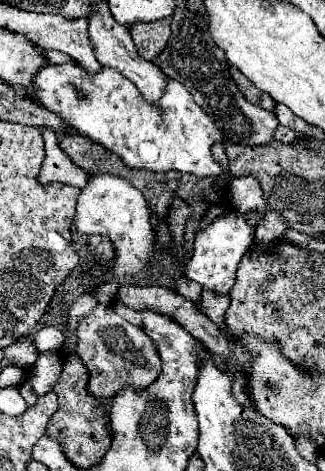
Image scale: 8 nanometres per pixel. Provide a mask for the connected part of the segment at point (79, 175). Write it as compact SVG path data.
M43 128L43 140L45 140L47 156L45 156L41 174L39 174L39 182L41 184L63 182L63 184L71 184L77 188L85 188L89 176L79 166L71 164L71 160L67 160L65 152L61 152L57 132L53 128Z

